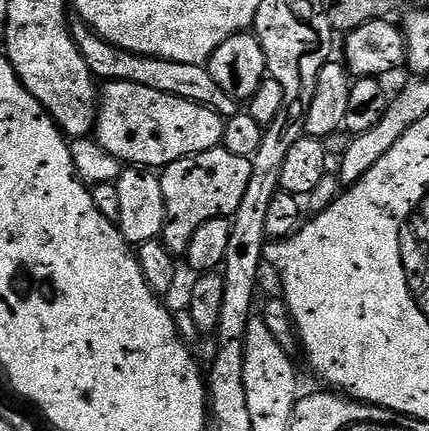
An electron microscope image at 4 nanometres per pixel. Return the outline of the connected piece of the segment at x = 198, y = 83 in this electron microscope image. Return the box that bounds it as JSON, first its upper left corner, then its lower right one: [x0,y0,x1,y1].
[69,17,239,120]

